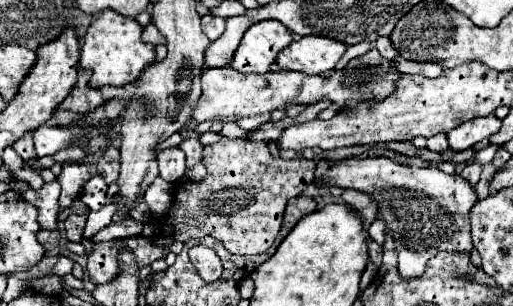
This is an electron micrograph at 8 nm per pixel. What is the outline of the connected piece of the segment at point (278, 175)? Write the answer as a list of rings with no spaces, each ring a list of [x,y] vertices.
[[[222,138],[219,143],[209,145],[203,149],[203,165],[207,167],[207,175],[201,183],[187,183],[175,185],[175,203],[167,215],[167,223],[159,223],[159,235],[173,235],[175,241],[189,241],[189,239],[201,239],[205,235],[215,235],[223,241],[225,249],[237,255],[261,255],[265,253],[279,229],[281,219],[285,213],[285,205],[291,197],[297,197],[303,193],[303,189],[313,181],[315,161],[297,157],[297,159],[283,159],[273,157],[265,141],[250,141],[246,138],[228,139]]]

